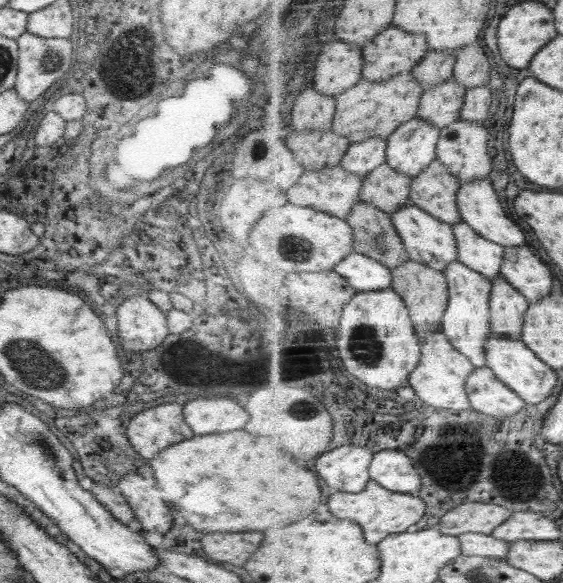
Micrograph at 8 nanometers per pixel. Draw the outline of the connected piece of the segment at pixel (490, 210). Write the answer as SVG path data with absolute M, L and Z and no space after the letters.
M488 176L486 179L478 179L475 182L463 183L463 188L459 192L459 205L463 215L463 220L472 225L484 238L493 240L505 247L526 246L526 232L508 218L504 212L504 206L500 202L500 196L496 192L496 178Z

